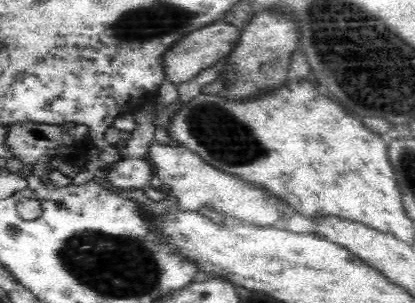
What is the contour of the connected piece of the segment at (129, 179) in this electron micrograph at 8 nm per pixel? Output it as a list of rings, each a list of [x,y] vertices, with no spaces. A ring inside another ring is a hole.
[[[120,158],[114,162],[104,173],[99,173],[114,187],[120,189],[144,188],[148,185],[154,173],[145,158]]]

